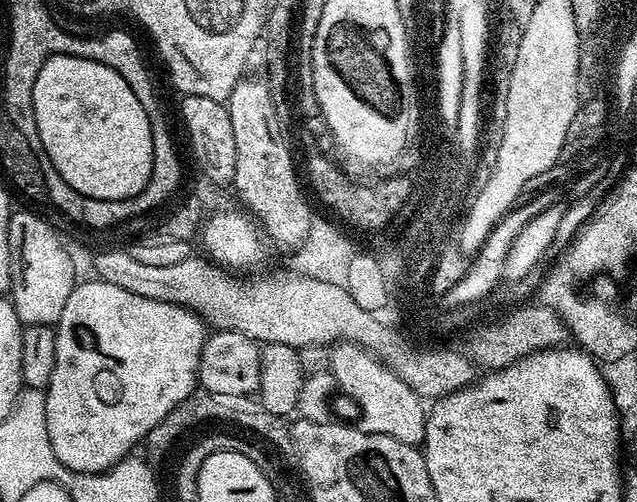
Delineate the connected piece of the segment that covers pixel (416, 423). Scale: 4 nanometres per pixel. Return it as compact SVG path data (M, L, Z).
M341 341L331 348L328 370L332 372L337 388L341 392L344 390L356 402L360 410L358 426L361 431L394 437L394 441L402 441L411 447L423 444L426 433L425 404L388 364L357 343Z

